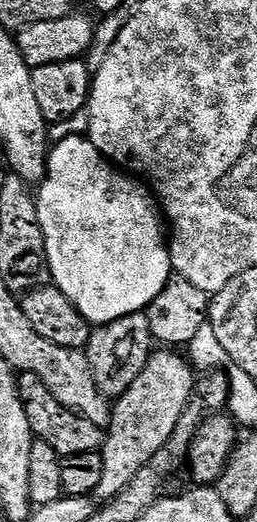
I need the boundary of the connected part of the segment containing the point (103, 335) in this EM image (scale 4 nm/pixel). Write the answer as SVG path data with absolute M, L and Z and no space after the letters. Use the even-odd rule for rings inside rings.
M146 312L123 316L113 323L96 326L85 352L99 393L110 401L118 400L147 366L153 352L152 332Z

